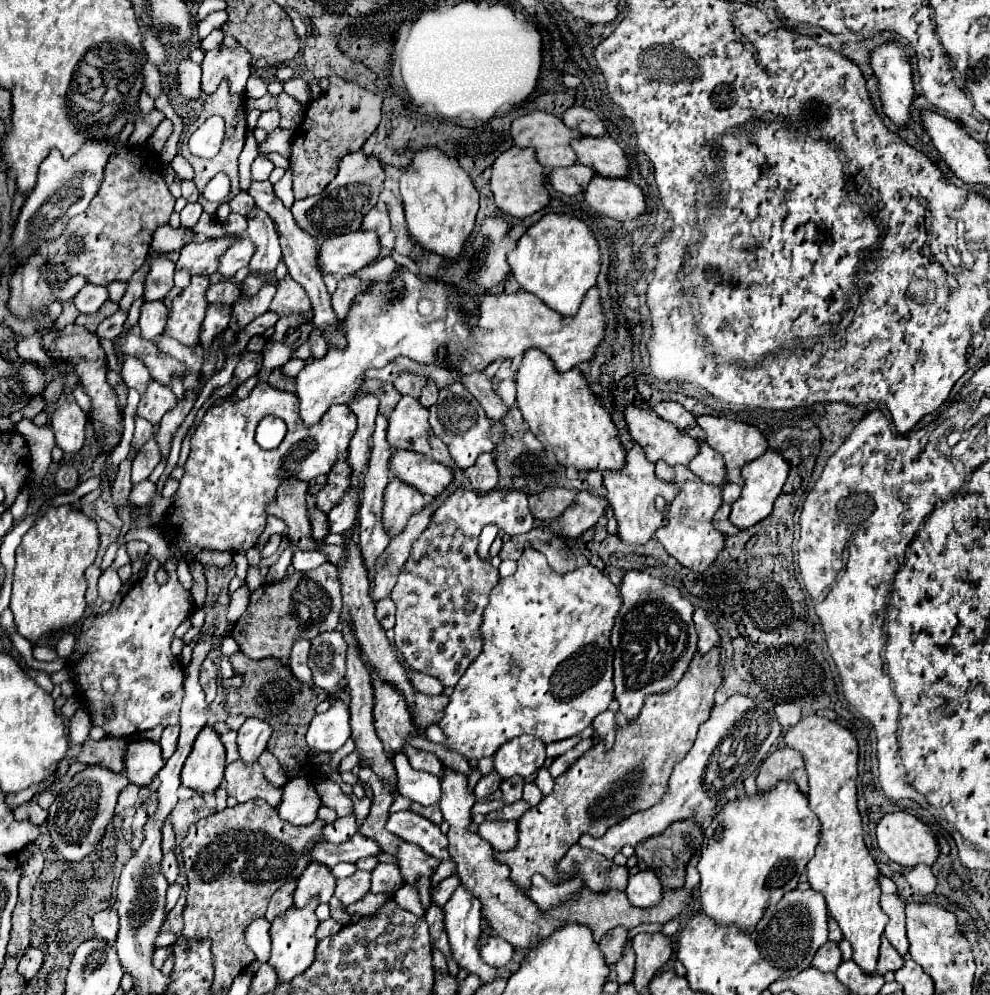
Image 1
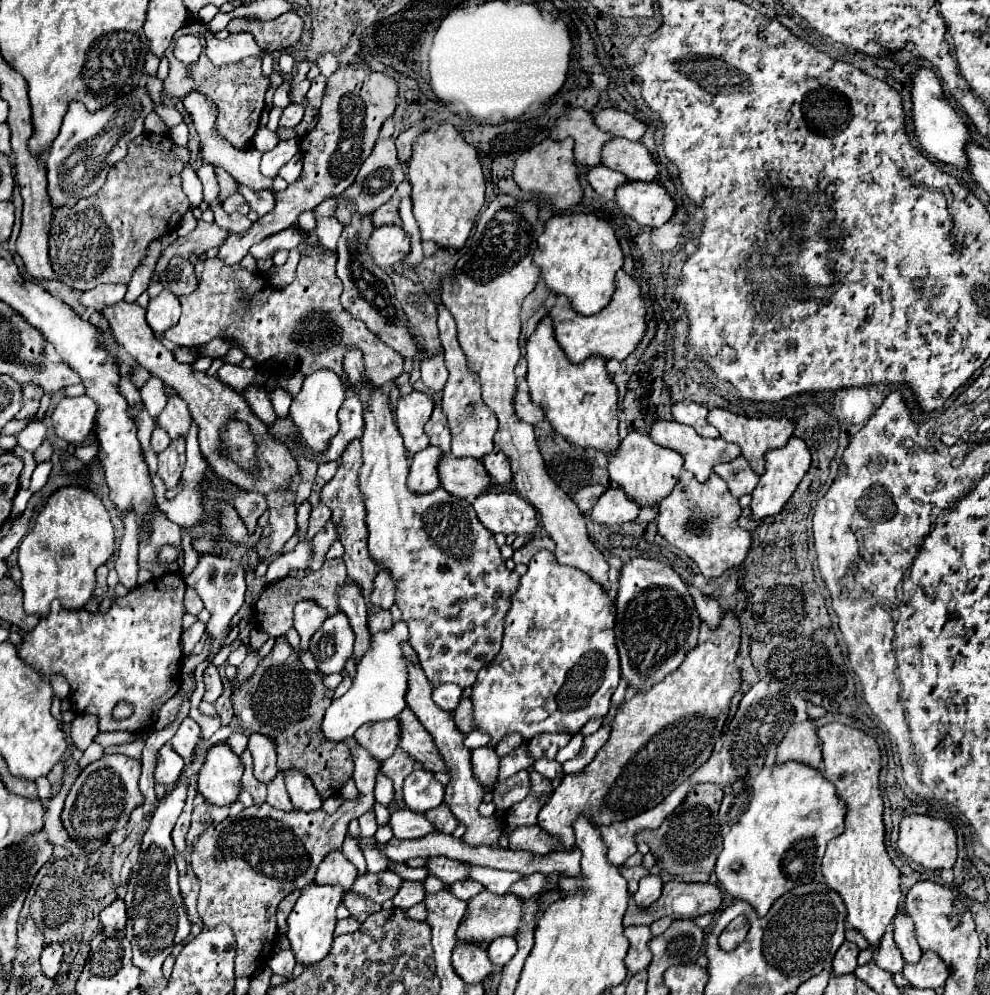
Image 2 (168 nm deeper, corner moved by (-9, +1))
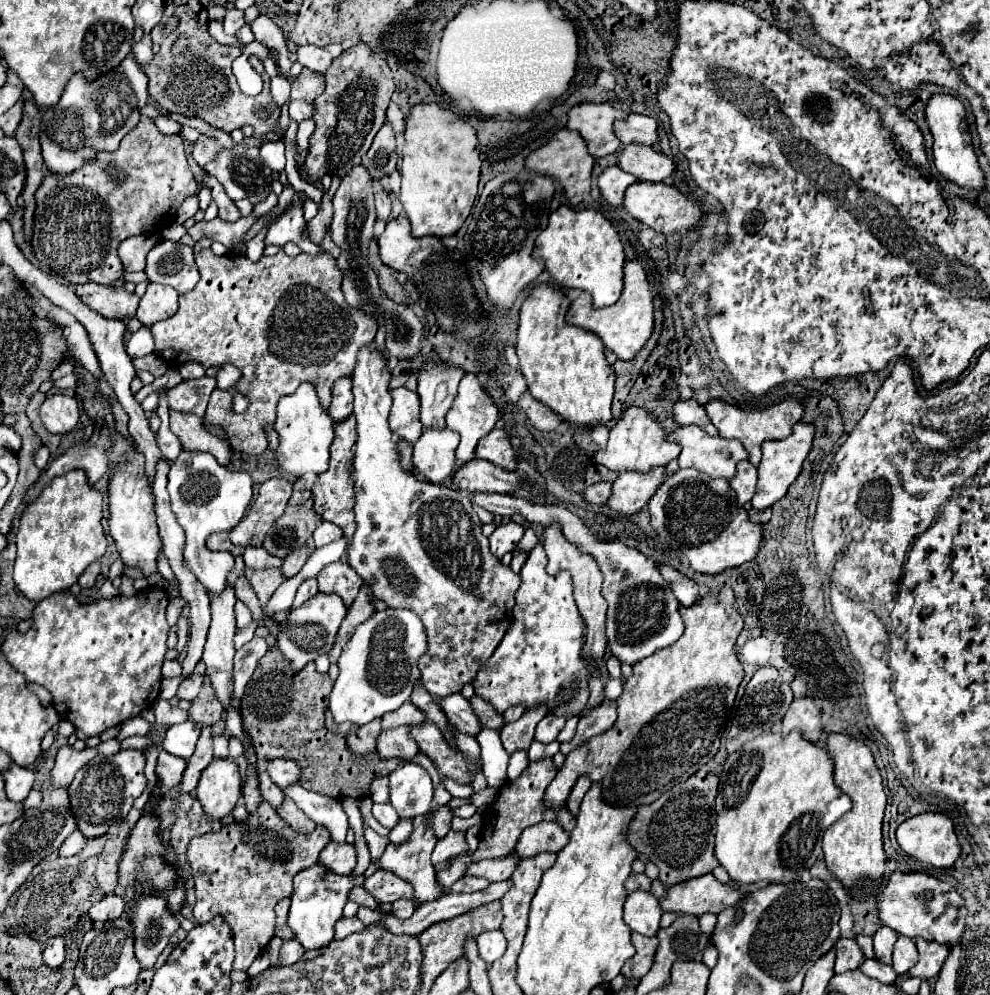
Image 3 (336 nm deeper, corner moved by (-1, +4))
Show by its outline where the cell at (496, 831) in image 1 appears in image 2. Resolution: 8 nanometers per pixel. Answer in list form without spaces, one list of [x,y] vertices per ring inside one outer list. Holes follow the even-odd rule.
[[[515,827],[515,831],[509,835],[509,849],[513,851],[529,851],[535,855],[545,855],[557,847],[557,841],[547,835],[541,827]]]

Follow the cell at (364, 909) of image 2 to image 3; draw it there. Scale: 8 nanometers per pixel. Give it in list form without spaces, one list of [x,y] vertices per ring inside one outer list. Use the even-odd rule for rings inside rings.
[[[355,886],[355,888],[351,890],[351,894],[349,894],[349,900],[355,900],[355,902],[359,902],[361,906],[367,906],[367,908],[371,908],[371,910],[377,908],[377,900],[375,900],[363,886]]]

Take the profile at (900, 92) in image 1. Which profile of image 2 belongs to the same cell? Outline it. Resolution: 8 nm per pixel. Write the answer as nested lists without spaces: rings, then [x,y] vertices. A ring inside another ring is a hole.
[[[915,69],[911,73],[911,117],[915,125],[915,139],[917,143],[931,153],[935,159],[967,169],[967,157],[965,157],[965,143],[969,141],[967,125],[965,121],[953,111],[949,103],[943,101],[943,89],[937,79],[937,75],[931,69]]]

